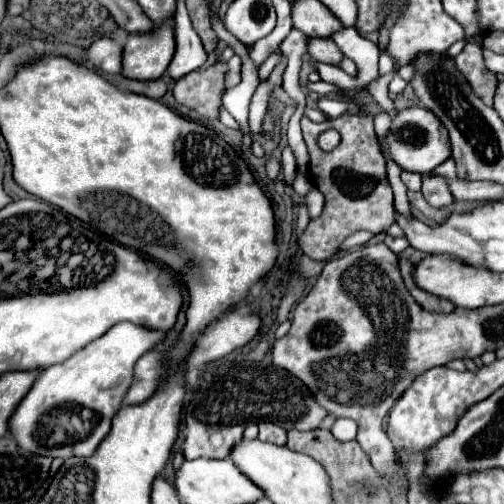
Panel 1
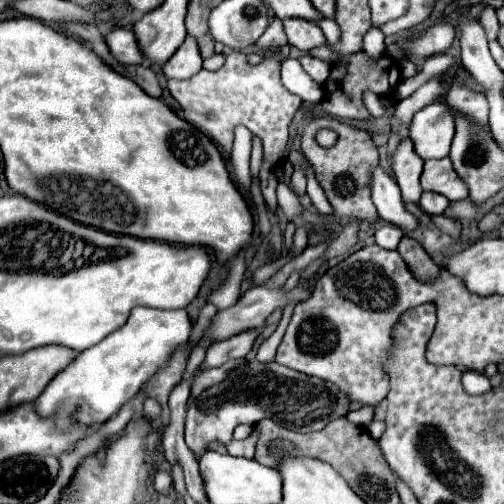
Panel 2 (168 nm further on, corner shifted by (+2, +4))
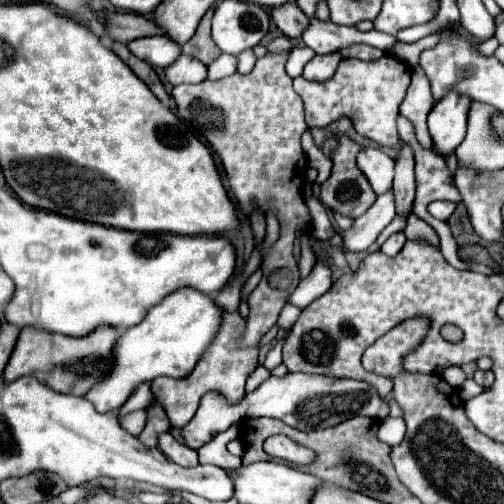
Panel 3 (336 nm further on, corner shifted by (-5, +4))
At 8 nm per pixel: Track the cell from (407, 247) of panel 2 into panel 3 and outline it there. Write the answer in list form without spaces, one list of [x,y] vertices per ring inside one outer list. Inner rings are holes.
[[[410,214],[408,226],[404,228],[404,236],[406,236],[408,240],[424,240],[424,242],[436,246],[436,248],[440,246],[434,228],[428,226],[428,224],[424,224],[424,220],[420,220],[416,214]]]

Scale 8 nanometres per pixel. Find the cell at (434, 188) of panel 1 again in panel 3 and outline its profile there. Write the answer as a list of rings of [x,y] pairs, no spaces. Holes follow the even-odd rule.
[[[436,200],[436,202],[428,204],[428,212],[430,212],[434,218],[444,220],[444,222],[452,216],[454,208],[456,208],[456,204],[454,204],[454,202],[444,202],[444,200]]]

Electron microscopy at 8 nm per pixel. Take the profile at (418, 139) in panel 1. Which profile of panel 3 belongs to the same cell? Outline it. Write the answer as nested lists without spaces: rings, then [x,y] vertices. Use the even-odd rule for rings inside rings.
[[[448,94],[440,104],[434,104],[428,114],[428,130],[436,150],[442,156],[452,154],[466,136],[466,116],[470,106],[468,96]]]

